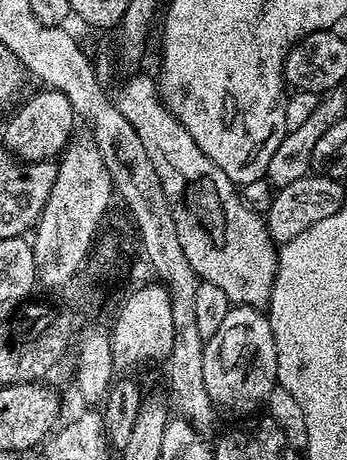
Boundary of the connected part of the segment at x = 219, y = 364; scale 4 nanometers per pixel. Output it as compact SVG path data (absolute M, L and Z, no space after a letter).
M251 307L230 308L219 331L206 342L203 359L203 379L208 397L218 408L235 413L251 413L264 406L270 391L278 384L277 344L273 328L264 312Z

